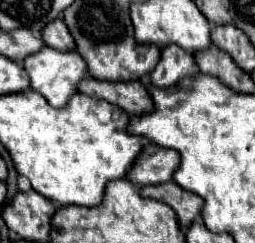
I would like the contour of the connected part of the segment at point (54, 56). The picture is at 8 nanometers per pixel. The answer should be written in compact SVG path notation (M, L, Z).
M40 48L38 54L30 54L28 58L24 58L22 62L28 78L30 78L30 88L38 94L42 94L54 108L56 106L64 106L70 98L70 94L76 92L76 86L78 82L88 76L86 74L86 64L82 62L82 58L78 58L76 52L60 52L60 50L54 50L54 48Z

